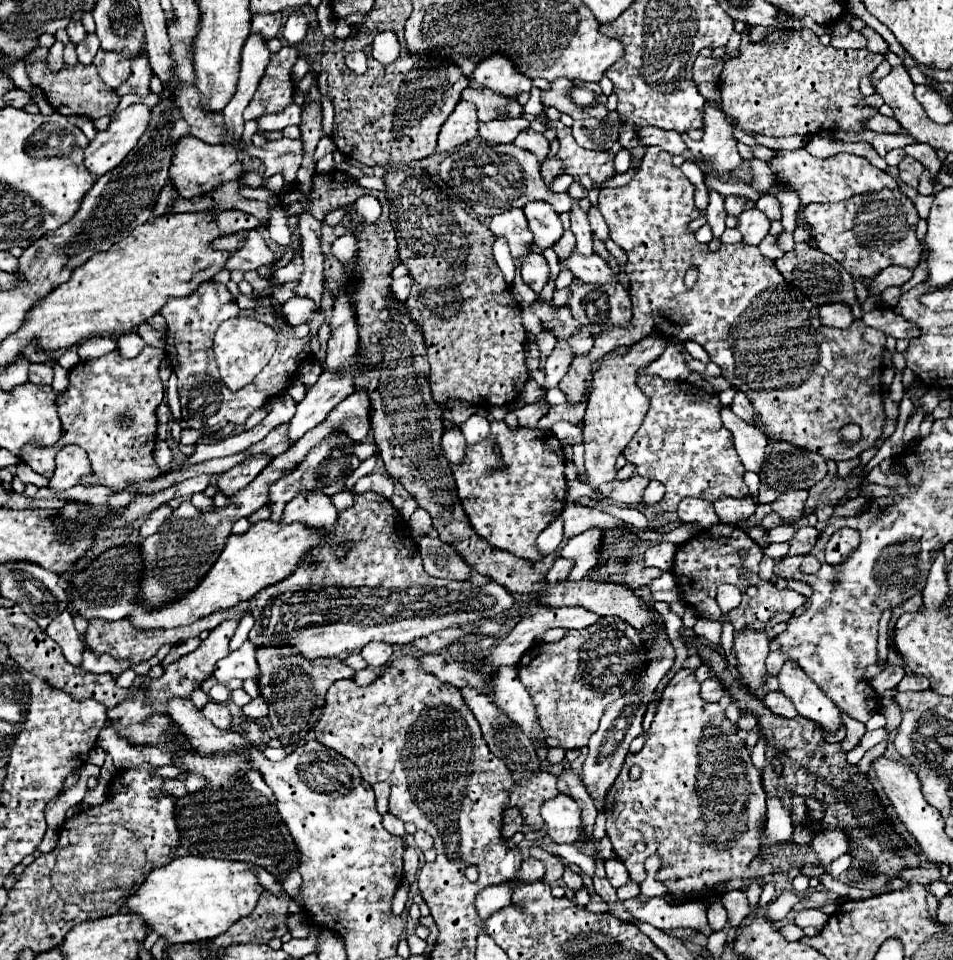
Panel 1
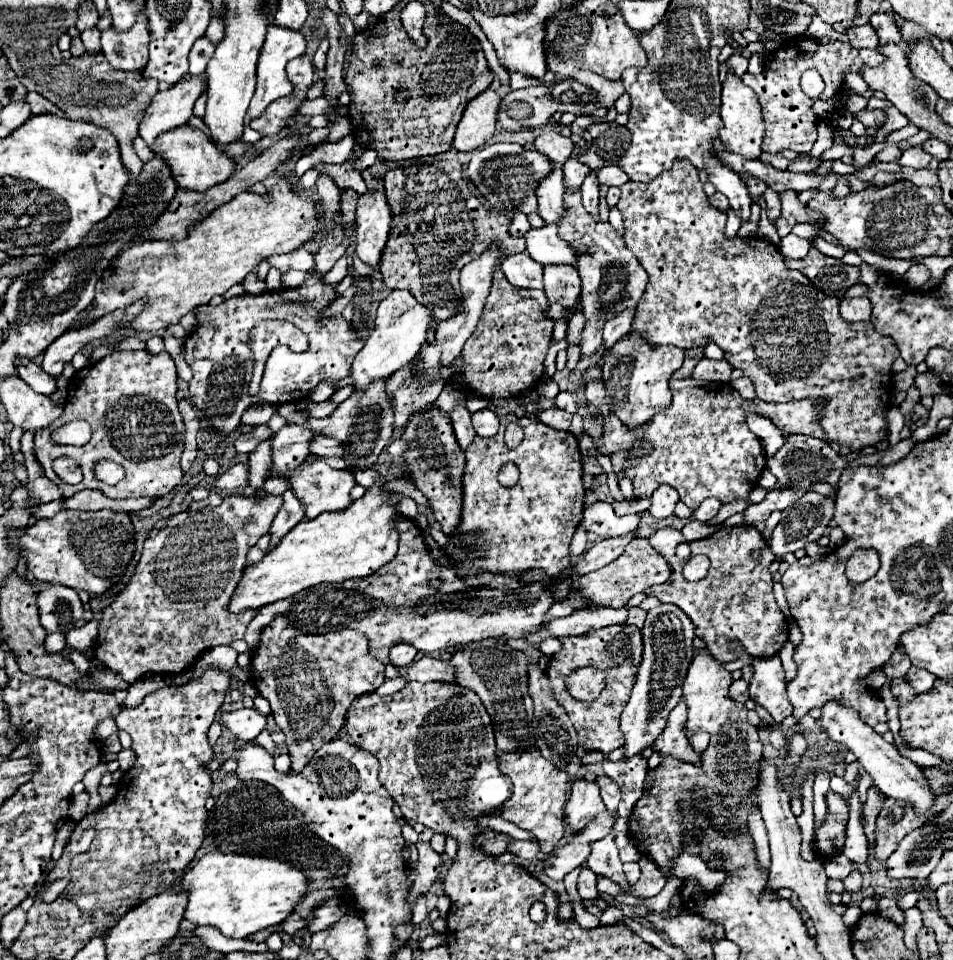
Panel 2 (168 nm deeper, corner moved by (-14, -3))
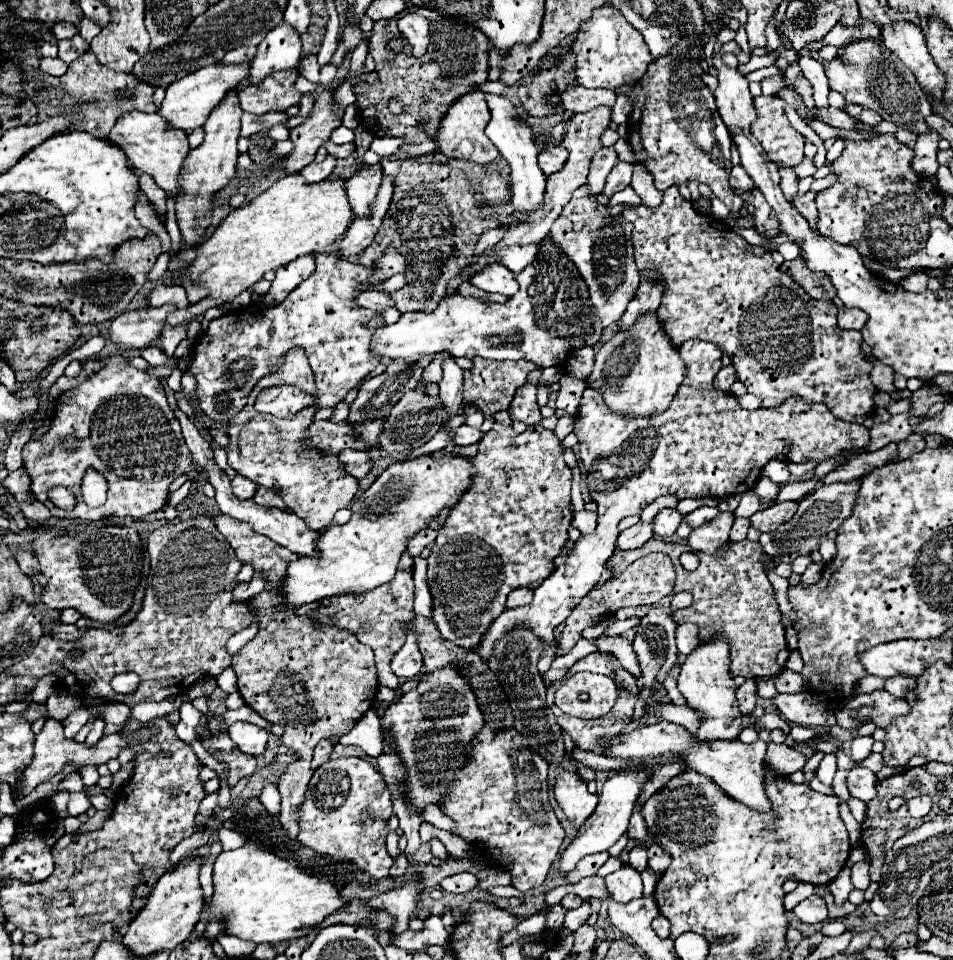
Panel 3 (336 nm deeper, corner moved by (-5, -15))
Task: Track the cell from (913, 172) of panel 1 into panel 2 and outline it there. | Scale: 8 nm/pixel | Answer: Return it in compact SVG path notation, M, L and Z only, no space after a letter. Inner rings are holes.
M914 146L914 148L908 148L904 150L902 158L900 158L900 166L912 166L912 168L928 168L928 162L932 160L932 156L922 150L920 146Z

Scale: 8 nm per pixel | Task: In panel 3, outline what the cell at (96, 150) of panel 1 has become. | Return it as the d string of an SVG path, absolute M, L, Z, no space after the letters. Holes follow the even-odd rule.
M213 64L213 66L205 66L199 68L193 74L187 74L185 78L177 80L175 84L169 84L165 90L165 100L159 106L157 114L161 114L167 122L169 128L175 130L193 130L205 124L211 108L215 108L215 104L231 90L237 88L245 78L247 78L247 68L249 64L235 64L235 66L227 66L227 64Z

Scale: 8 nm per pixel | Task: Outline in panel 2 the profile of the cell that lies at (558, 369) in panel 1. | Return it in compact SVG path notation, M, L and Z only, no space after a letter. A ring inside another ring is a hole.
M580 188L578 190L566 190L564 196L564 220L558 224L558 236L568 242L576 252L580 252L578 270L582 278L582 296L580 304L584 308L586 328L582 332L582 346L580 360L590 358L602 344L602 328L606 320L620 314L626 308L636 308L640 302L646 284L648 274L636 260L636 256L626 248L624 238L610 226L610 222L602 222L598 216L592 220L588 212L584 212L582 200L580 200Z

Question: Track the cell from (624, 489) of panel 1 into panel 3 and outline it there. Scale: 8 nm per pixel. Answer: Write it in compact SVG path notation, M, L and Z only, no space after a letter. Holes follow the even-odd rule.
M665 508L653 518L653 532L659 536L671 536L671 534L675 534L681 520L683 520L683 516L675 508Z

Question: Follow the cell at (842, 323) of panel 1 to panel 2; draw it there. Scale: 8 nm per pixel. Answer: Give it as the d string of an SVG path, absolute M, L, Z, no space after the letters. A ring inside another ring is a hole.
M866 296L862 298L844 298L840 304L840 314L846 322L866 322L870 320L872 304Z

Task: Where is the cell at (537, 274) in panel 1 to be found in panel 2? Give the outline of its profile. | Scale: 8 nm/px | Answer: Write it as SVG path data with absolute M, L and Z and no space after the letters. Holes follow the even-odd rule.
M526 252L506 256L500 262L500 270L512 286L518 288L542 288L542 264L534 262Z

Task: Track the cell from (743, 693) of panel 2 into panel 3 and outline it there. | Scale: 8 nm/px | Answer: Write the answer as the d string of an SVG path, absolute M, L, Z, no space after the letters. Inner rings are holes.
M745 680L745 684L739 686L735 694L737 694L739 712L741 712L741 714L751 714L753 708L755 708L755 698L757 698L757 692L755 692L755 680Z

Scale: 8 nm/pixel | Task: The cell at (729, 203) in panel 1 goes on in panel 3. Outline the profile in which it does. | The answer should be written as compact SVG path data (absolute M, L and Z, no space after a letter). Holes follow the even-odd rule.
M733 166L731 174L729 174L729 184L735 190L753 190L755 184L751 184L751 178L747 176L747 172L743 172L741 166Z

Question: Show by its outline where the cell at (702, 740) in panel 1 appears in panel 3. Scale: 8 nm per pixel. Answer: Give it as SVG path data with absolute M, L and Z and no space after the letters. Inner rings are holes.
M709 640L707 644L699 644L681 666L681 674L677 678L679 692L685 696L687 706L703 716L695 734L697 740L735 740L743 730L743 714L735 706L737 686L729 676L729 662L727 640Z

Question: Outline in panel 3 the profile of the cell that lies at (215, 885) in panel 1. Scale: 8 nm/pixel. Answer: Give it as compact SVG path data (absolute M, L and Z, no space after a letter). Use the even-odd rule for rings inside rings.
M245 844L217 856L213 864L213 890L211 900L203 904L201 918L207 916L209 922L219 922L227 936L257 944L275 944L307 936L325 916L343 906L333 884L321 882L297 864L277 858L273 852L267 852L267 848L255 848L255 844Z

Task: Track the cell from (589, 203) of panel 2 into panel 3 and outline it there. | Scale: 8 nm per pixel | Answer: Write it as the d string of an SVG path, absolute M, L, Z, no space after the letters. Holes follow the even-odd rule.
M601 148L593 160L591 160L591 168L589 168L589 176L587 176L587 186L589 186L589 194L597 196L599 192L603 192L607 176L611 172L611 168L617 162L617 152L615 148Z

